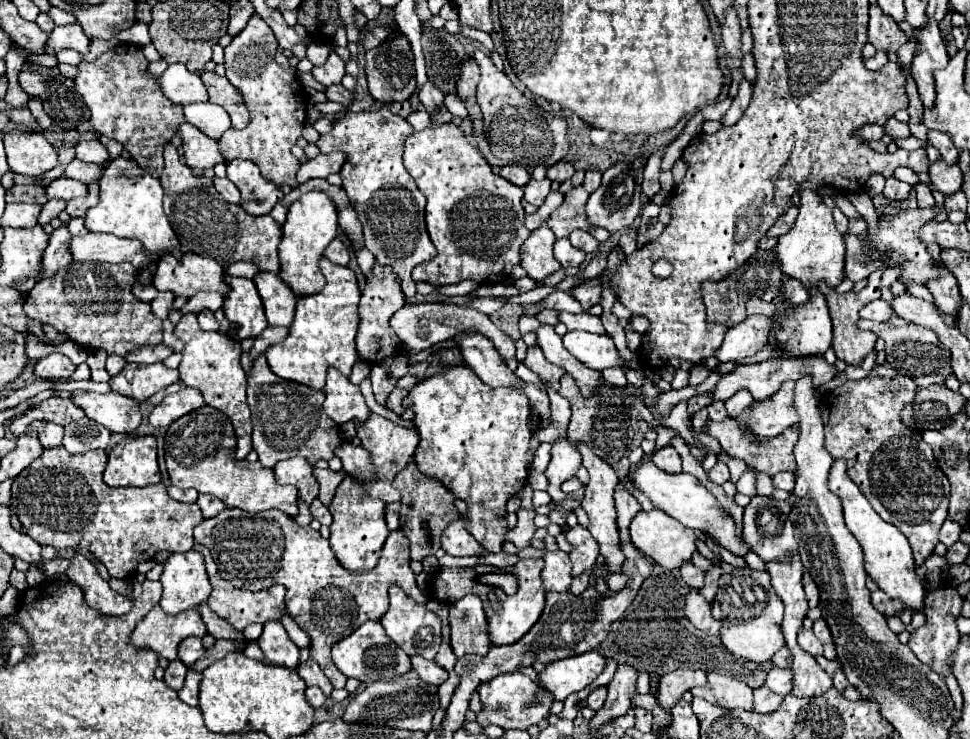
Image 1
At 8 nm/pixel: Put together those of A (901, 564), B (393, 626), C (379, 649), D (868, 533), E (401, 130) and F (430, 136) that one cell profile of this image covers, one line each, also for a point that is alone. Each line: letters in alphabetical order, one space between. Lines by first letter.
A D
B
C
E
F

